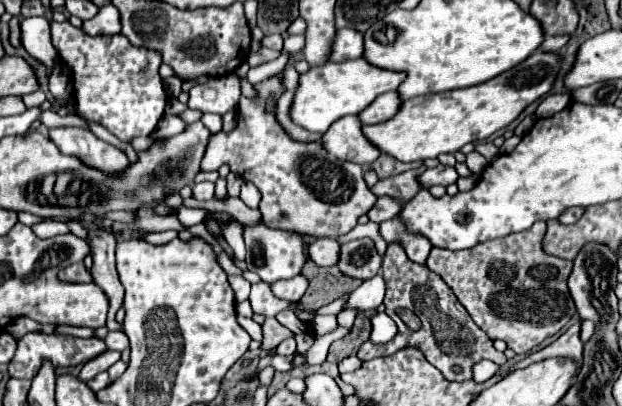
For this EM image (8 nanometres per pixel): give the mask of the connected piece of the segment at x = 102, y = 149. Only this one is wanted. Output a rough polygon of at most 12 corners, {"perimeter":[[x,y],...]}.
{"perimeter":[[51,129],[61,153],[107,175],[121,175],[129,159],[91,131]]}

